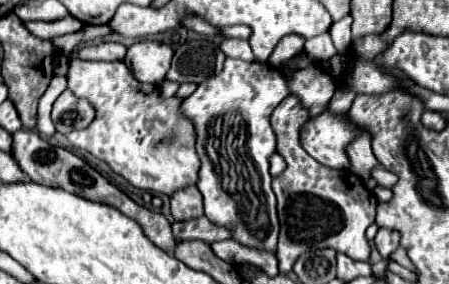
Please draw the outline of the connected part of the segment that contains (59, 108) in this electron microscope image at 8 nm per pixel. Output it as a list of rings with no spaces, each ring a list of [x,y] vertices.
[[[68,89],[56,99],[52,107],[52,121],[58,133],[70,133],[74,129],[82,129],[92,119],[94,119],[92,107],[86,101],[74,97],[74,93]]]

